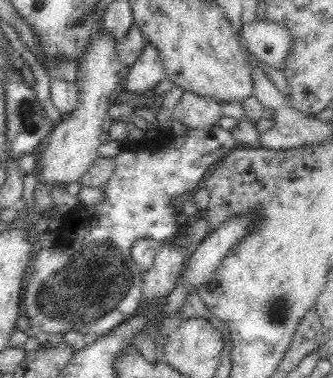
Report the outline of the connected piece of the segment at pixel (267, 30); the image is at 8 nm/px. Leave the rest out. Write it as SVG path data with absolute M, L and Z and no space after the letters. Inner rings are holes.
M256 18L244 24L241 36L258 61L264 61L282 71L292 44L292 37L284 27L274 21Z

